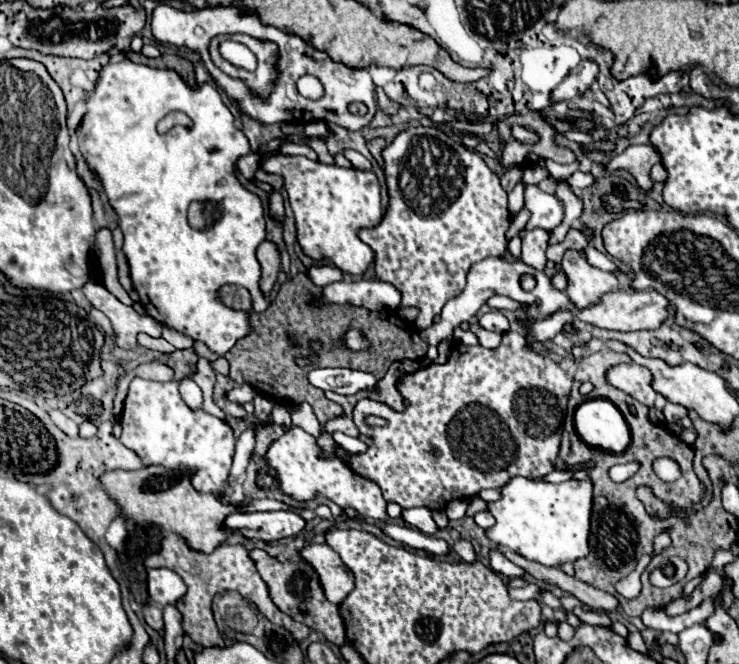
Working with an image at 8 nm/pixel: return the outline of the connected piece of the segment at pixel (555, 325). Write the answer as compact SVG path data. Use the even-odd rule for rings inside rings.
M556 312L552 314L548 320L540 320L540 322L532 322L530 332L528 332L528 340L552 340L566 324L570 324L574 320L574 316L570 312Z

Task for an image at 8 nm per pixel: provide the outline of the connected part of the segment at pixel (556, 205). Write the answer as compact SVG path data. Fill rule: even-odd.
M524 184L524 206L530 210L530 220L526 228L552 230L562 222L564 210L556 196L542 192L538 186Z

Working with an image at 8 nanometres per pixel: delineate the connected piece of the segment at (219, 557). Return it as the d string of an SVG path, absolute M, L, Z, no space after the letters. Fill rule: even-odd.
M166 532L162 538L162 548L160 552L152 554L150 558L146 558L144 562L148 568L170 568L174 570L186 584L188 592L176 602L178 612L182 614L182 628L184 632L200 646L214 646L214 644L222 644L220 632L216 628L216 620L214 620L214 612L212 612L212 598L218 592L226 592L226 590L234 590L234 592L244 592L246 600L256 602L256 608L274 624L284 626L296 642L302 642L308 638L310 628L306 624L300 624L296 620L292 620L288 614L284 614L280 608L276 608L276 604L270 598L268 586L264 584L264 580L260 578L260 574L254 568L254 562L248 556L248 550L244 544L220 544L212 554L204 554L204 552L192 552L192 548L188 548L188 544L184 544L182 536L176 536L174 532Z

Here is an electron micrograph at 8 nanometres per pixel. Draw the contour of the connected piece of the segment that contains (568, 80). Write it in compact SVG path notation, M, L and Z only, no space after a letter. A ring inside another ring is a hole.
M582 60L554 90L552 100L554 102L568 102L574 96L580 96L598 76L598 64L592 60Z

